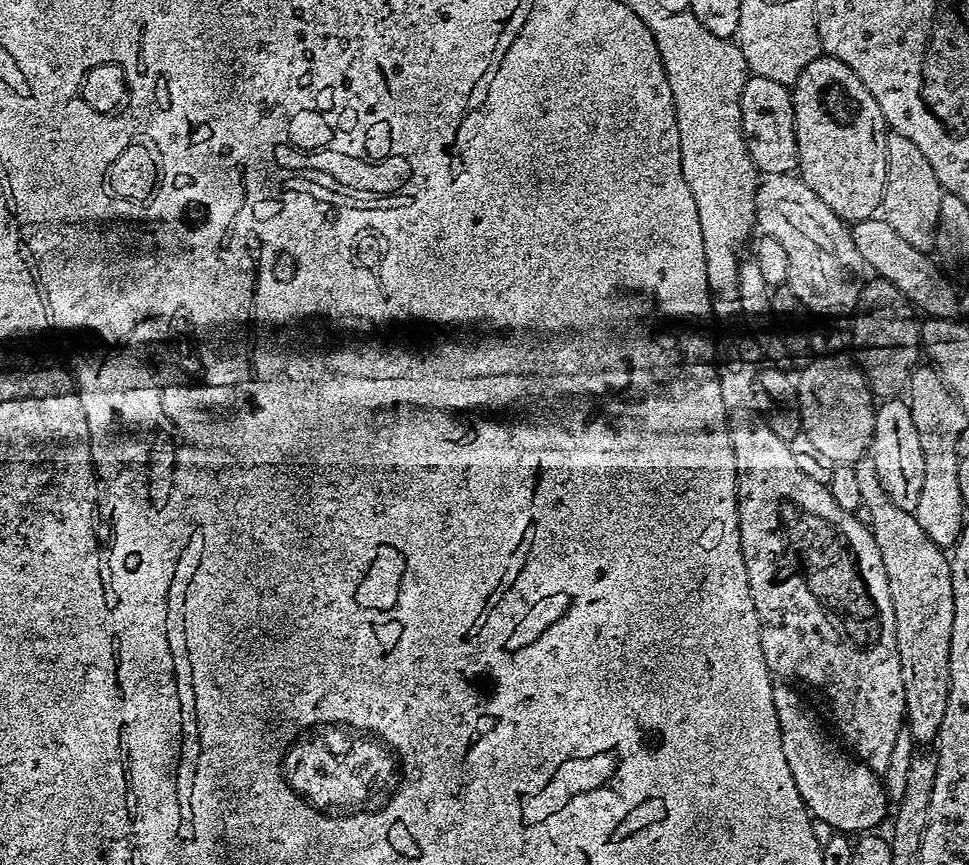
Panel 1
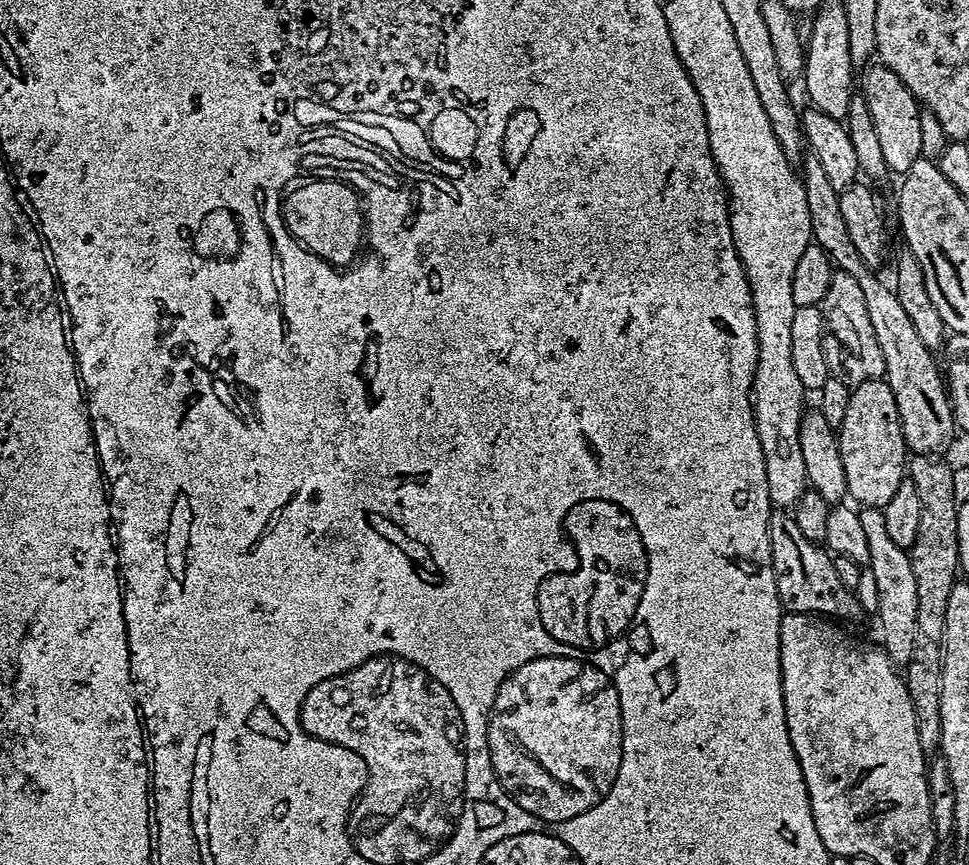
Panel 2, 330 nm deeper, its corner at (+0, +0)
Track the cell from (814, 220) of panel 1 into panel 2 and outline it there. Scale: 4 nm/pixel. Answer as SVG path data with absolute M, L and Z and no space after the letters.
M833 271L830 290L826 290L826 298L822 298L818 307L824 319L824 353L829 373L850 386L881 379L884 375L882 350L878 338L874 338L874 326L870 326L870 314L858 278L848 272Z

